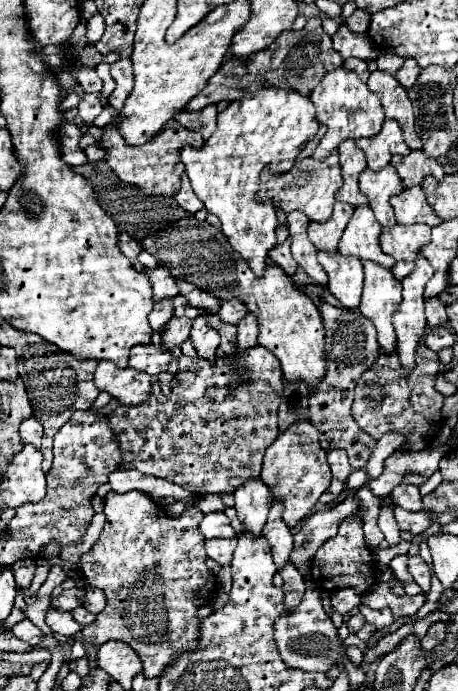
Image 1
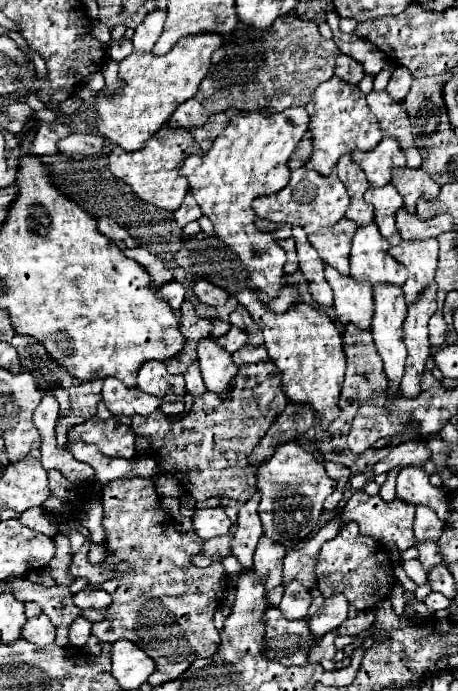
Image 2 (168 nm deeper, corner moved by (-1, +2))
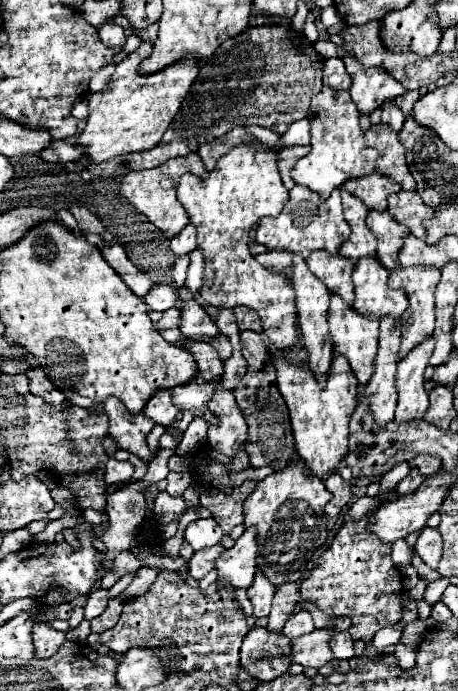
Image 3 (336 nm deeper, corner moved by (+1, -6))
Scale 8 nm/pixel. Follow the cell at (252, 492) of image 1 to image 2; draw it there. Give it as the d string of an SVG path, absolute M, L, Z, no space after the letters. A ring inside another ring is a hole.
M256 491L242 507L238 513L238 529L234 533L232 539L232 555L238 559L238 563L242 565L242 569L250 569L252 567L252 557L254 557L254 549L258 545L258 539L262 537L262 523L258 517L258 501L260 501L260 493Z

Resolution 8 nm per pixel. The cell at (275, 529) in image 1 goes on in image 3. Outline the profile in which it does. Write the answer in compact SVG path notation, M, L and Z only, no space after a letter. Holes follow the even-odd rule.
M256 571L256 577L254 577L254 583L246 589L248 591L248 597L252 601L252 607L254 607L254 615L256 617L264 617L270 613L270 603L272 603L272 597L274 597L274 591L276 587L268 581L268 577L260 571Z

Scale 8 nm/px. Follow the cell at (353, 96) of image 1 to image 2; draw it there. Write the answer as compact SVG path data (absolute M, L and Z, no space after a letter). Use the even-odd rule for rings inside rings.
M330 77L314 89L306 111L310 115L310 131L314 141L306 167L318 171L320 175L328 175L342 155L352 151L372 151L380 139L384 139L384 131L380 129L376 117L372 117L368 111L364 93L358 89L358 85L340 81L338 77Z

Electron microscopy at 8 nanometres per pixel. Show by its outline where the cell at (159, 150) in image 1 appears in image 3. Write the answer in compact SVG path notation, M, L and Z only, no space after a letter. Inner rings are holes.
M188 153L186 157L176 157L170 159L154 169L142 169L142 171L132 171L128 169L120 179L120 193L142 213L146 215L158 229L162 229L168 237L174 237L176 233L180 233L184 229L184 225L188 223L186 217L186 209L182 207L182 203L176 197L176 185L178 179L184 173L194 173L198 177L206 177L206 167L202 165L202 159L198 157L198 153Z

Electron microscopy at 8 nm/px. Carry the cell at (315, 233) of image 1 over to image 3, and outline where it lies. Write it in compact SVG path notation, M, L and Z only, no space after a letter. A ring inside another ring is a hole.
M318 249L308 255L306 263L310 271L316 277L320 277L330 291L340 293L348 305L354 303L354 287L352 287L354 261L350 261L340 253L328 253L324 249Z

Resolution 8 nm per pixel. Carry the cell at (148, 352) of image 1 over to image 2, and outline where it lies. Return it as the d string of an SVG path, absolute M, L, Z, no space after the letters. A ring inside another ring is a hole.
M148 361L142 365L138 373L138 387L144 389L148 395L166 397L168 389L172 389L174 397L184 401L186 389L184 389L184 377L182 375L170 375L166 371L166 365L160 361Z

